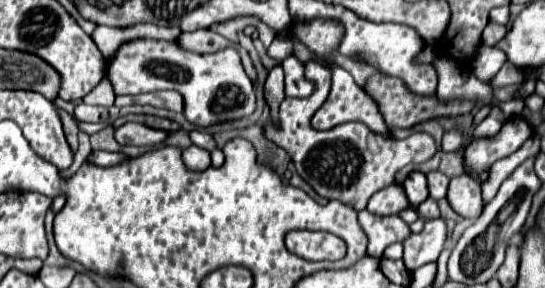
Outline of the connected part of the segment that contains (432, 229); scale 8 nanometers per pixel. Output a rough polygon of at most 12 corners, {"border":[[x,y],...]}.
{"border":[[428,220],[404,240],[404,264],[414,272],[436,262],[446,222]]}

